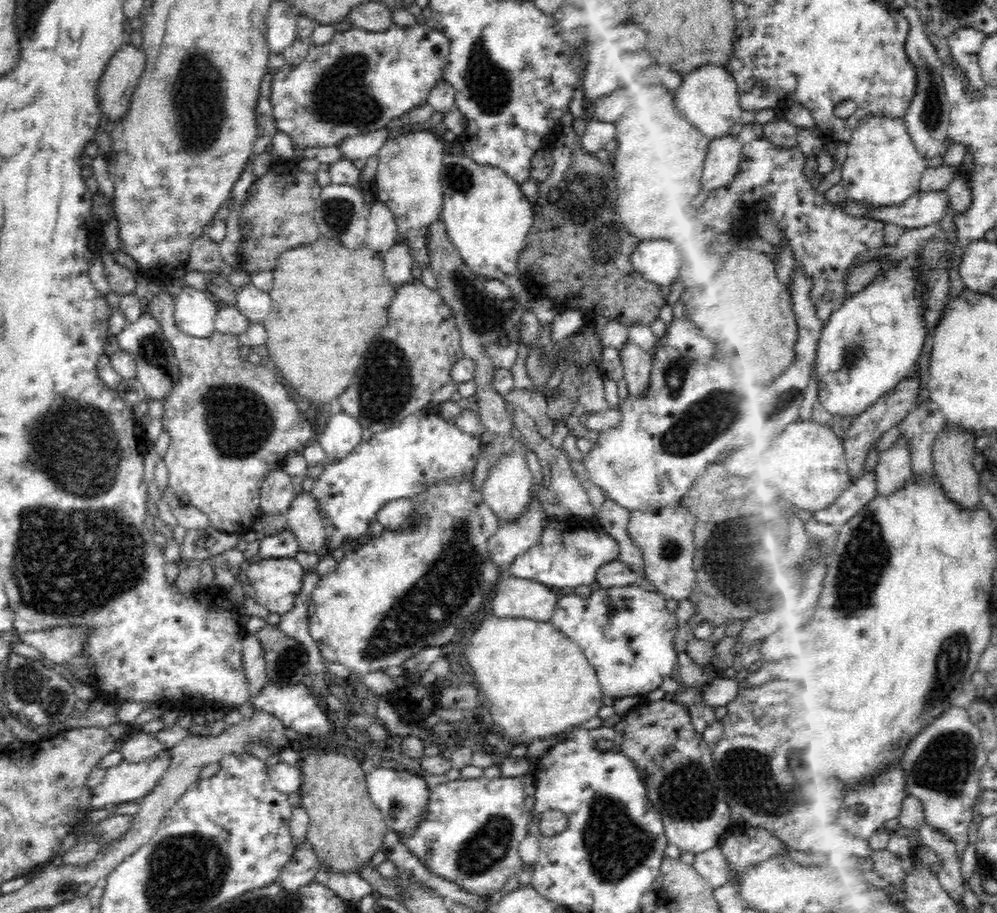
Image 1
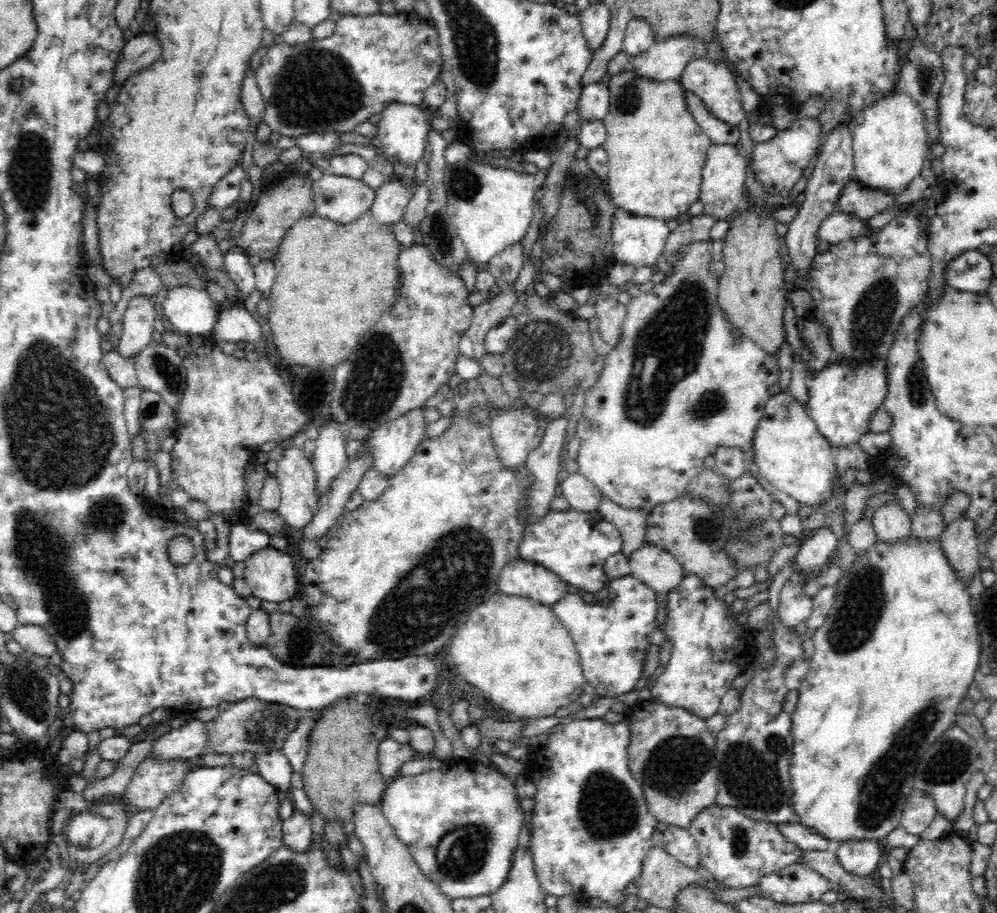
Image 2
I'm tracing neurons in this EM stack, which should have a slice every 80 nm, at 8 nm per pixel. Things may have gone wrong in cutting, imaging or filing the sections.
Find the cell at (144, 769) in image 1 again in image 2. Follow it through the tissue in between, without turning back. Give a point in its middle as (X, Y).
(187, 743)

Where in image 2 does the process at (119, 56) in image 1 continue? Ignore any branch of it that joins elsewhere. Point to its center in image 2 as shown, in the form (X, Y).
(140, 51)

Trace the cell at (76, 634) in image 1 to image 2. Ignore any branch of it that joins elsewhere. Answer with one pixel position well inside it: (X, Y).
(34, 640)

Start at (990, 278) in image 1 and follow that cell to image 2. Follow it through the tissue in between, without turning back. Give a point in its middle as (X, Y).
(971, 272)

